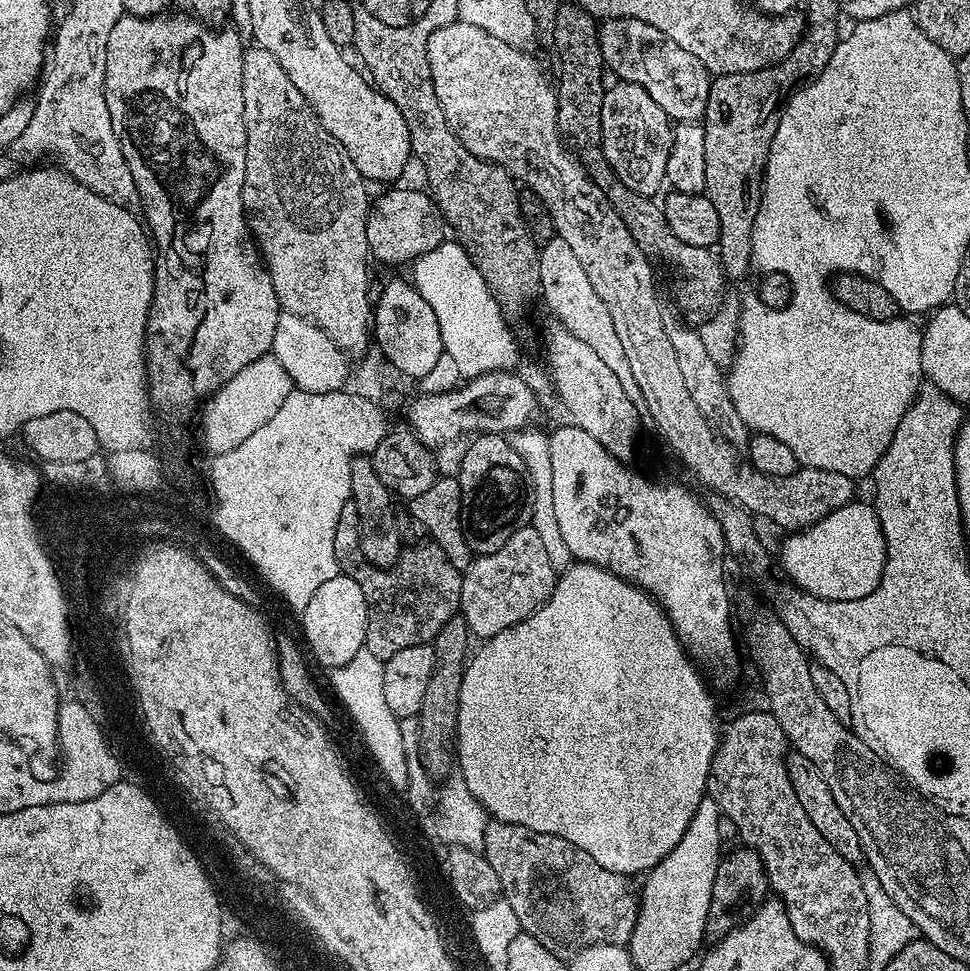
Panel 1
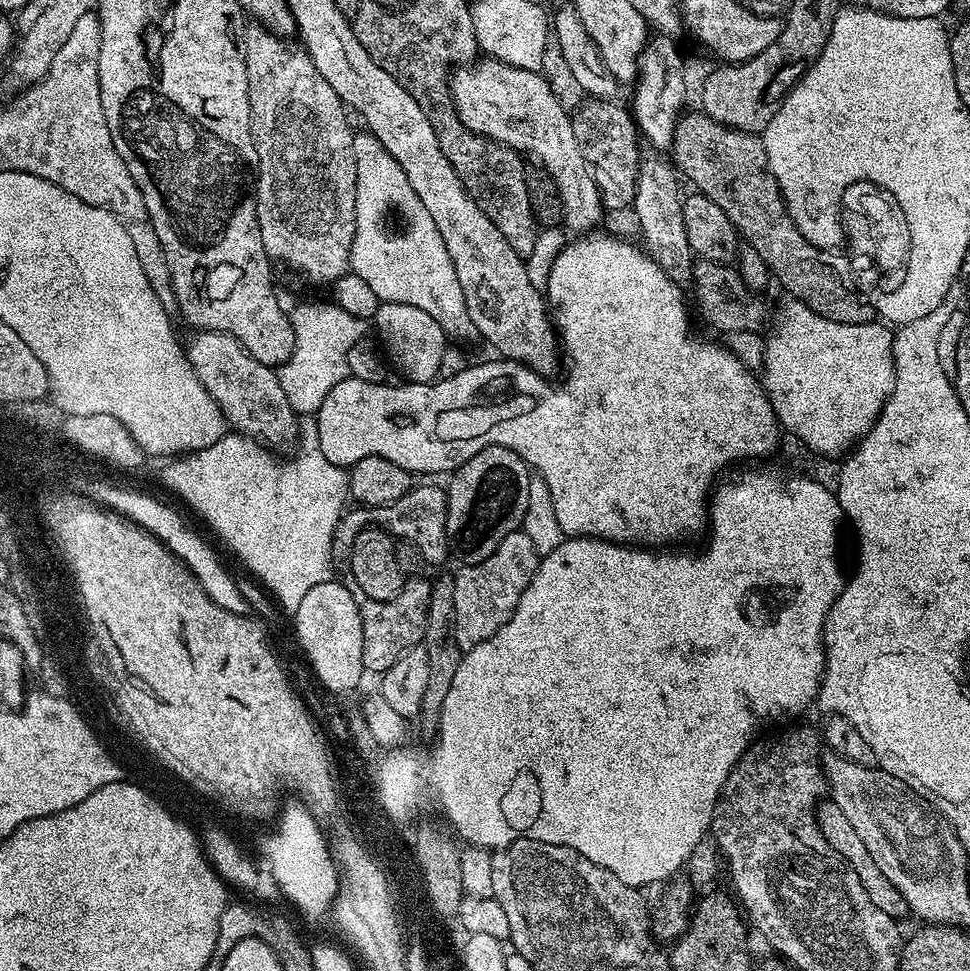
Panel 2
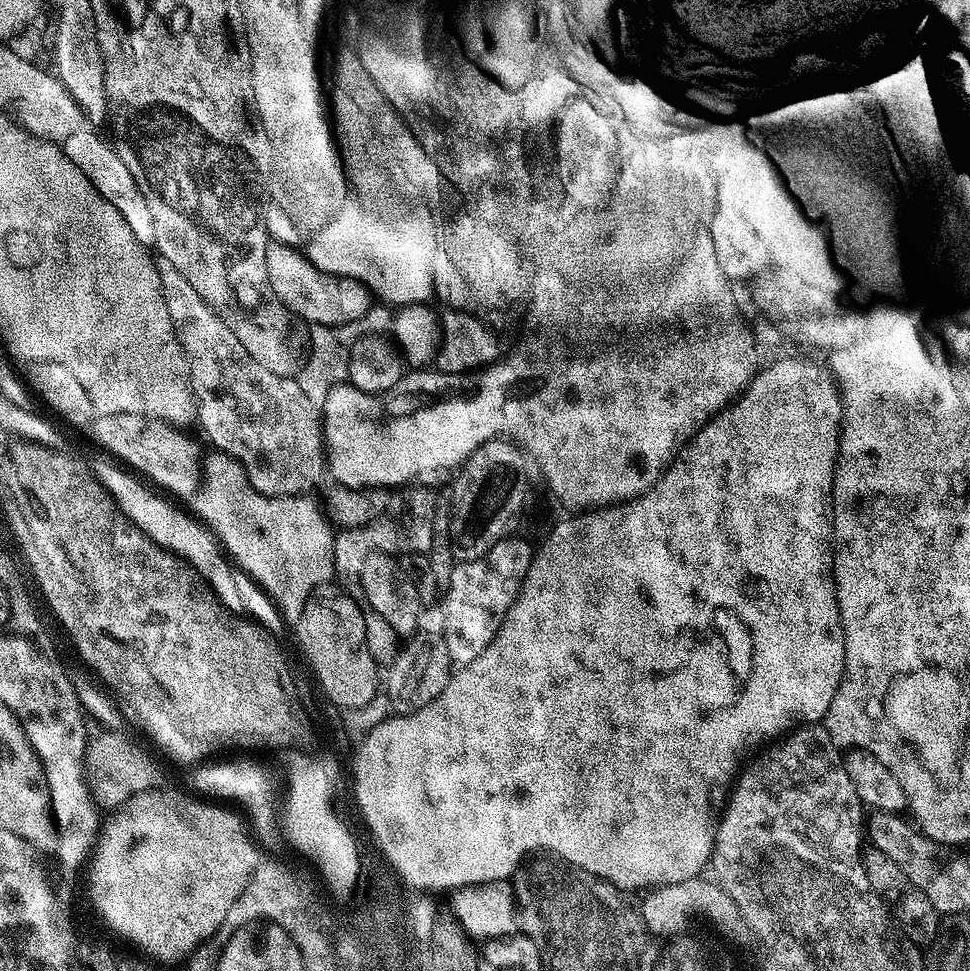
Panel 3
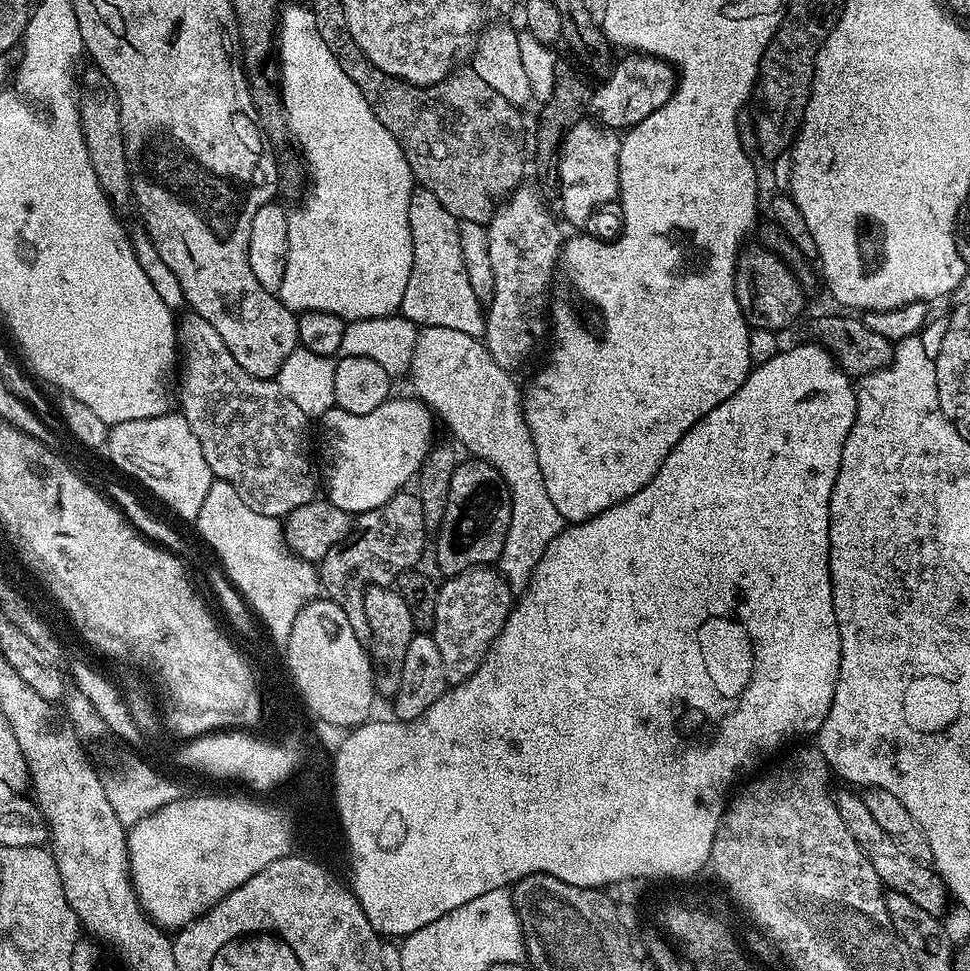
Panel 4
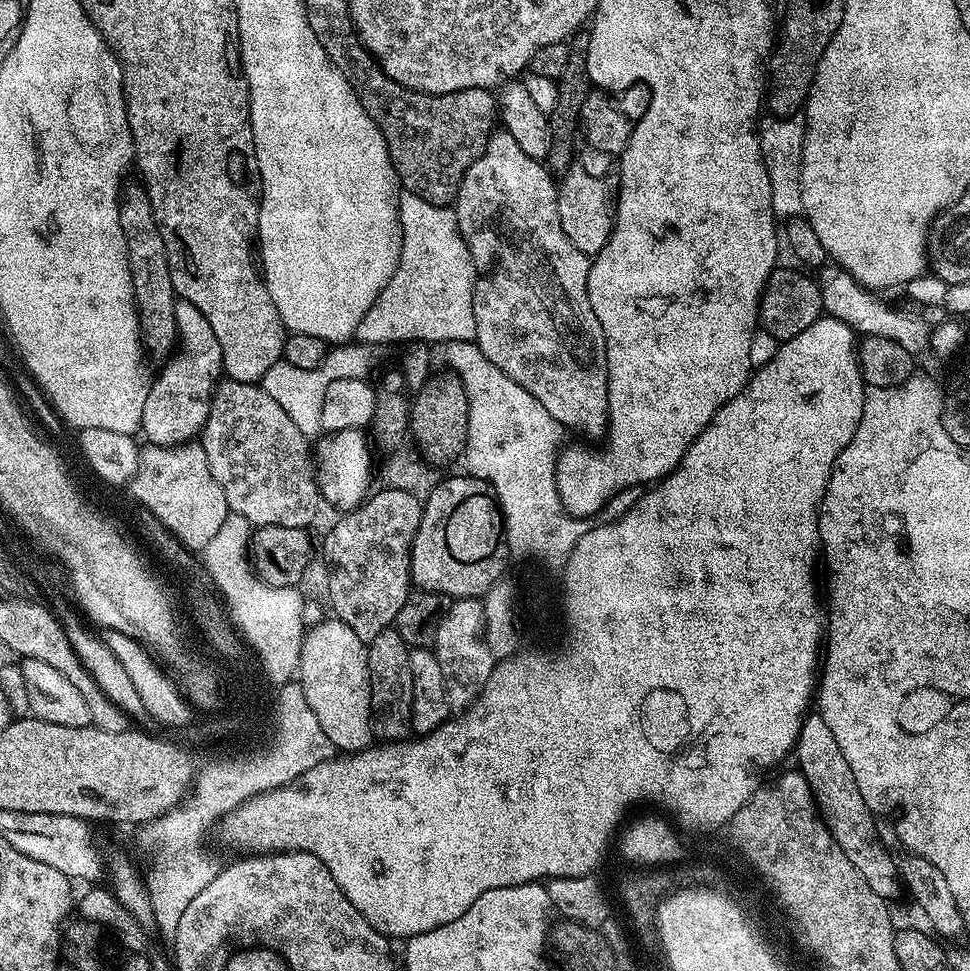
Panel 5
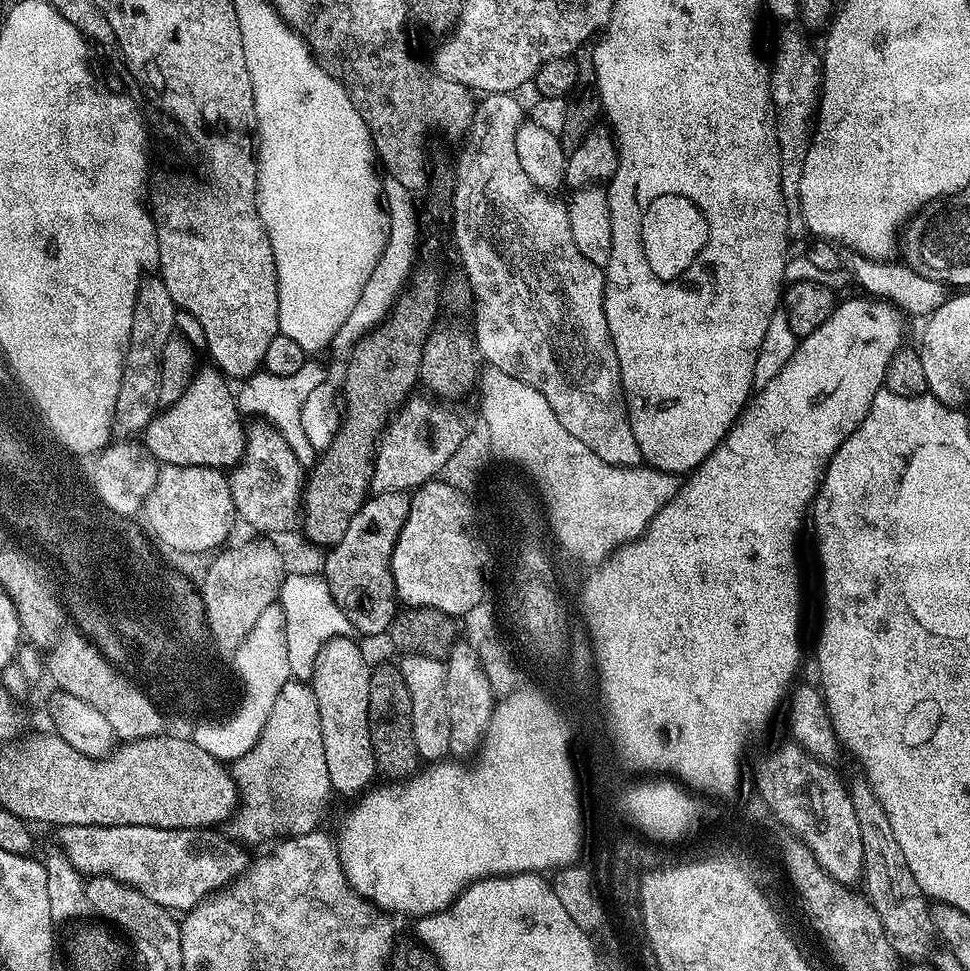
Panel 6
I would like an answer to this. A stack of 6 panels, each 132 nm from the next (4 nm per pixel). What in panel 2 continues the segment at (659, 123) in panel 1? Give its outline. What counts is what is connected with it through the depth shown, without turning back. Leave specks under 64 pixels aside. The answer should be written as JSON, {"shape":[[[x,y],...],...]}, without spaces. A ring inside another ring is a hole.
{"shape":[[[588,98],[585,101],[577,112],[571,113],[574,138],[578,138],[578,146],[582,146],[582,154],[600,186],[605,209],[627,209],[636,193],[636,175],[640,172],[642,155],[636,121],[625,105],[623,108],[615,104],[615,99]]]}

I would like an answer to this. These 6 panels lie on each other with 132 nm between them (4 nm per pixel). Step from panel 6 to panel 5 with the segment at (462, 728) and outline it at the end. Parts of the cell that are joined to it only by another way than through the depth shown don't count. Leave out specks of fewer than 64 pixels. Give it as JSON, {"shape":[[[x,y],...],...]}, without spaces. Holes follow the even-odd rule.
{"shape":[[[456,598],[447,605],[446,611],[441,615],[440,625],[434,651],[438,658],[438,666],[442,666],[442,679],[446,681],[446,698],[449,709],[463,710],[472,704],[486,686],[494,667],[494,657],[487,640],[484,639],[484,602],[480,598]]]}

